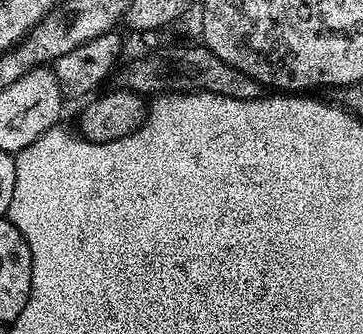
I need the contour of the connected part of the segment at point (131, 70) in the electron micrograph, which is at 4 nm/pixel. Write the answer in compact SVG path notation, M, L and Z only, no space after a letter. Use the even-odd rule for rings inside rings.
M205 44L198 46L174 46L171 50L158 50L147 58L138 58L122 74L121 85L133 94L161 96L171 92L179 94L215 94L238 98L242 102L261 99L264 88L244 72L224 64Z

